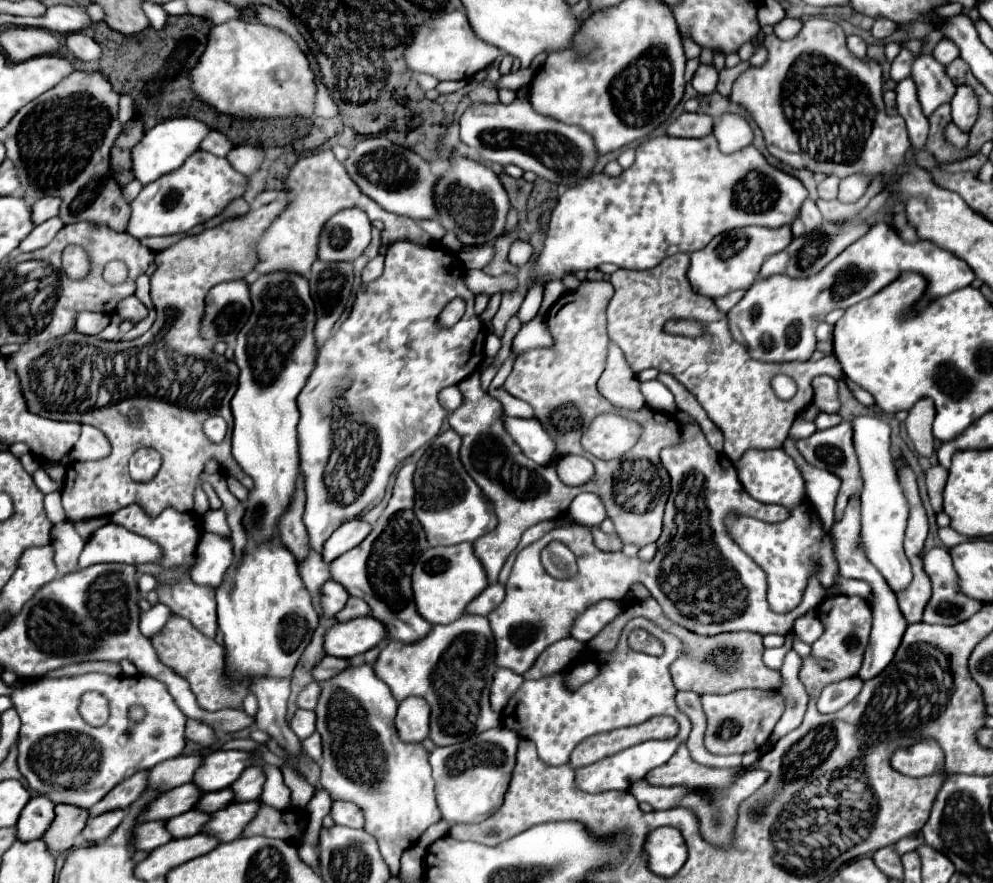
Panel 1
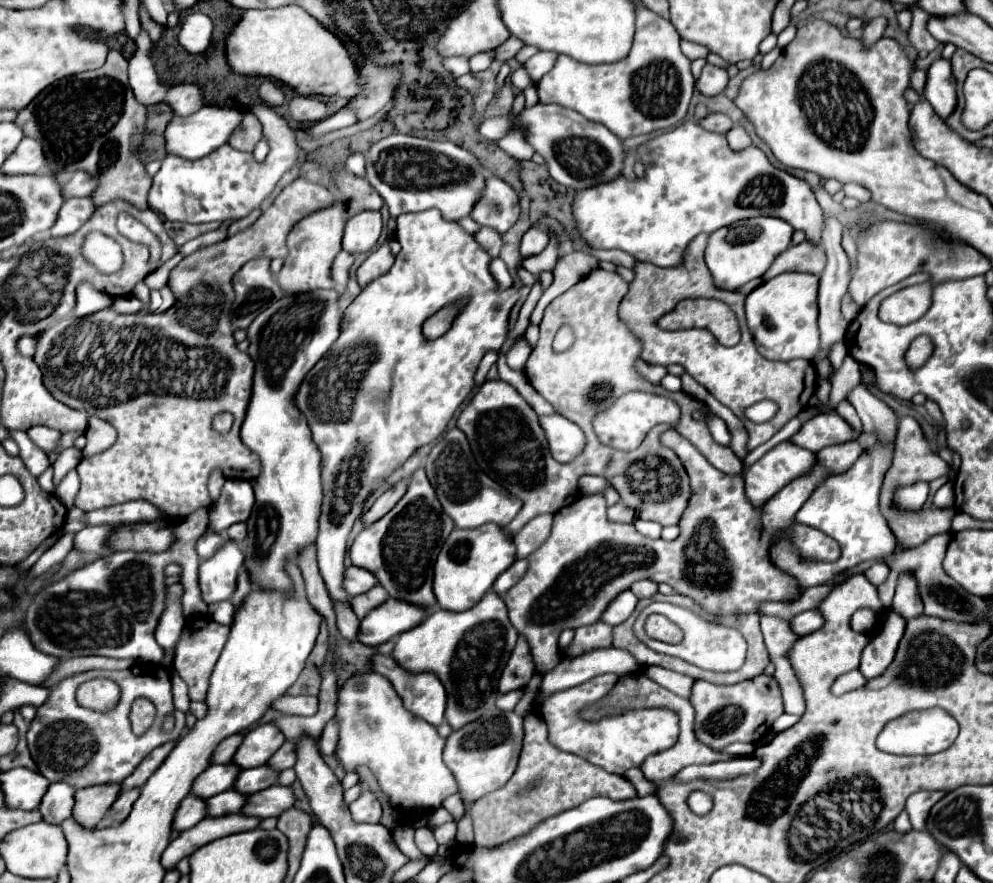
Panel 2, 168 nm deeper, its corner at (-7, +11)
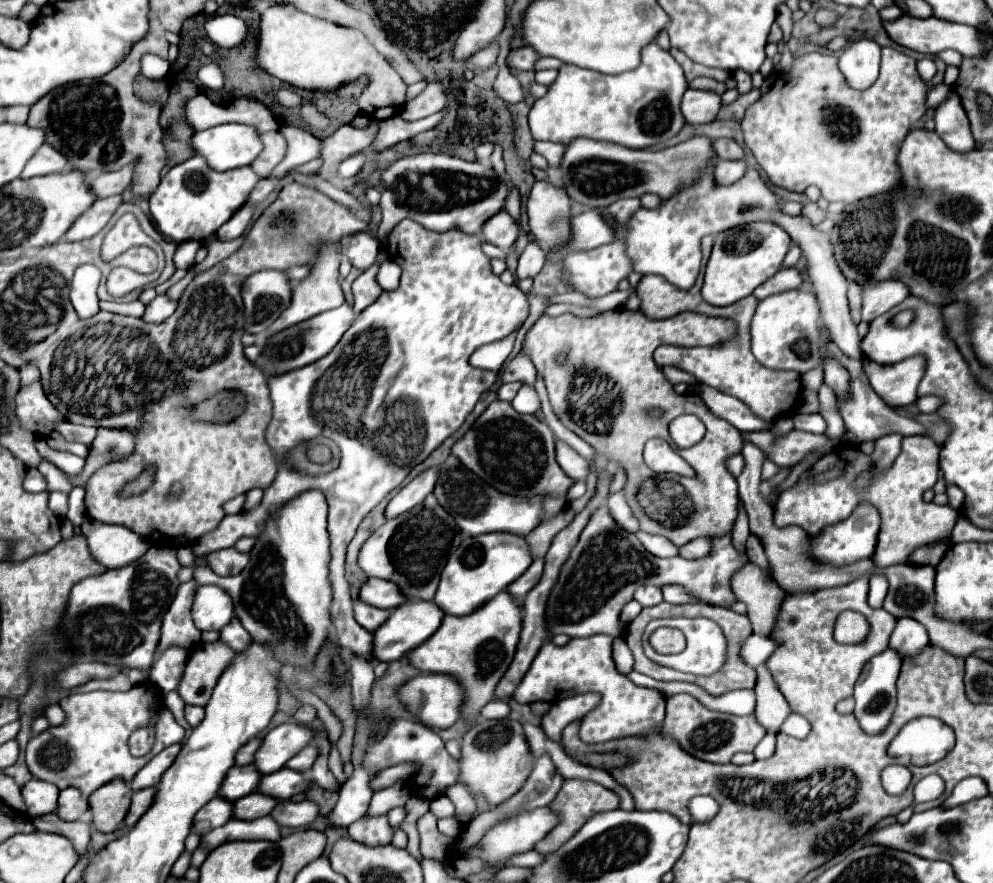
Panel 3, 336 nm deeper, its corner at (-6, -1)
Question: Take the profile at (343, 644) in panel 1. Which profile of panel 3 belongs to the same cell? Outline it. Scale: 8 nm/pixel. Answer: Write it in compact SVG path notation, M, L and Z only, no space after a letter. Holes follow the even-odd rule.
M409 600L405 604L401 604L399 608L393 610L393 614L389 616L389 620L385 624L381 624L377 628L375 636L375 658L383 660L383 662L393 662L403 658L405 654L409 654L411 650L415 650L417 646L421 646L425 640L429 640L437 628L441 626L445 612L435 604L435 602L427 602L427 600Z

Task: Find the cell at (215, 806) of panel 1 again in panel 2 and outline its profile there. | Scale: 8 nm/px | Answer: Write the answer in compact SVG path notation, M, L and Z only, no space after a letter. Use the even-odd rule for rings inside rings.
M258 766L258 768L250 768L250 770L242 770L240 776L234 782L234 790L236 792L246 792L246 796L264 790L268 786L272 786L278 778L278 772L266 766Z

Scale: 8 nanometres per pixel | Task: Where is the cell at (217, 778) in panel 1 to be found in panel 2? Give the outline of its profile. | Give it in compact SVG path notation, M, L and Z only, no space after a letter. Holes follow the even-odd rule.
M260 724L248 734L244 734L242 746L236 750L232 764L236 764L242 770L262 766L282 744L284 736L274 724Z

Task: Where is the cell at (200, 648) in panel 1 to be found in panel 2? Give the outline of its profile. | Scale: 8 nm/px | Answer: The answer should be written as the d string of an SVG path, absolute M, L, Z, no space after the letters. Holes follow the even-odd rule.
M194 618L194 620L186 622L184 632L180 636L180 644L176 644L172 666L176 668L180 678L188 684L190 700L198 700L198 702L206 700L210 674L212 674L212 668L214 668L226 640L228 640L228 632L230 632L228 626L222 626L210 618Z

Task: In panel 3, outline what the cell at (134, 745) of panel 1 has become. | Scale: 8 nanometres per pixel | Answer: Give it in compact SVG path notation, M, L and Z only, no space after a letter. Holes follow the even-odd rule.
M151 684L133 686L129 692L89 692L71 694L61 702L67 718L61 726L49 728L39 736L31 738L27 744L27 768L37 780L55 784L59 790L75 786L83 796L93 794L99 786L111 782L113 778L131 780L155 754L163 748L183 742L185 730L175 722L171 712L161 706ZM159 710L159 722L155 728L155 744L147 756L133 758L129 754L129 736L149 724L151 712Z

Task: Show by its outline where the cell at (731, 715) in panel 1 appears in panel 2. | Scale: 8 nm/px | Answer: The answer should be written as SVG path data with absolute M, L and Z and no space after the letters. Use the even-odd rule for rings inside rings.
M766 674L732 686L696 680L692 688L692 706L696 710L696 736L712 750L722 750L732 742L760 742L772 730L772 722L784 714L780 686Z

